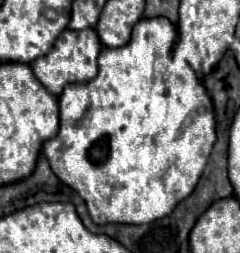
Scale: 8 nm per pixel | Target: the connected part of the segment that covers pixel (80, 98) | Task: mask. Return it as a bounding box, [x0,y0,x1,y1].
[44,17,216,225]

